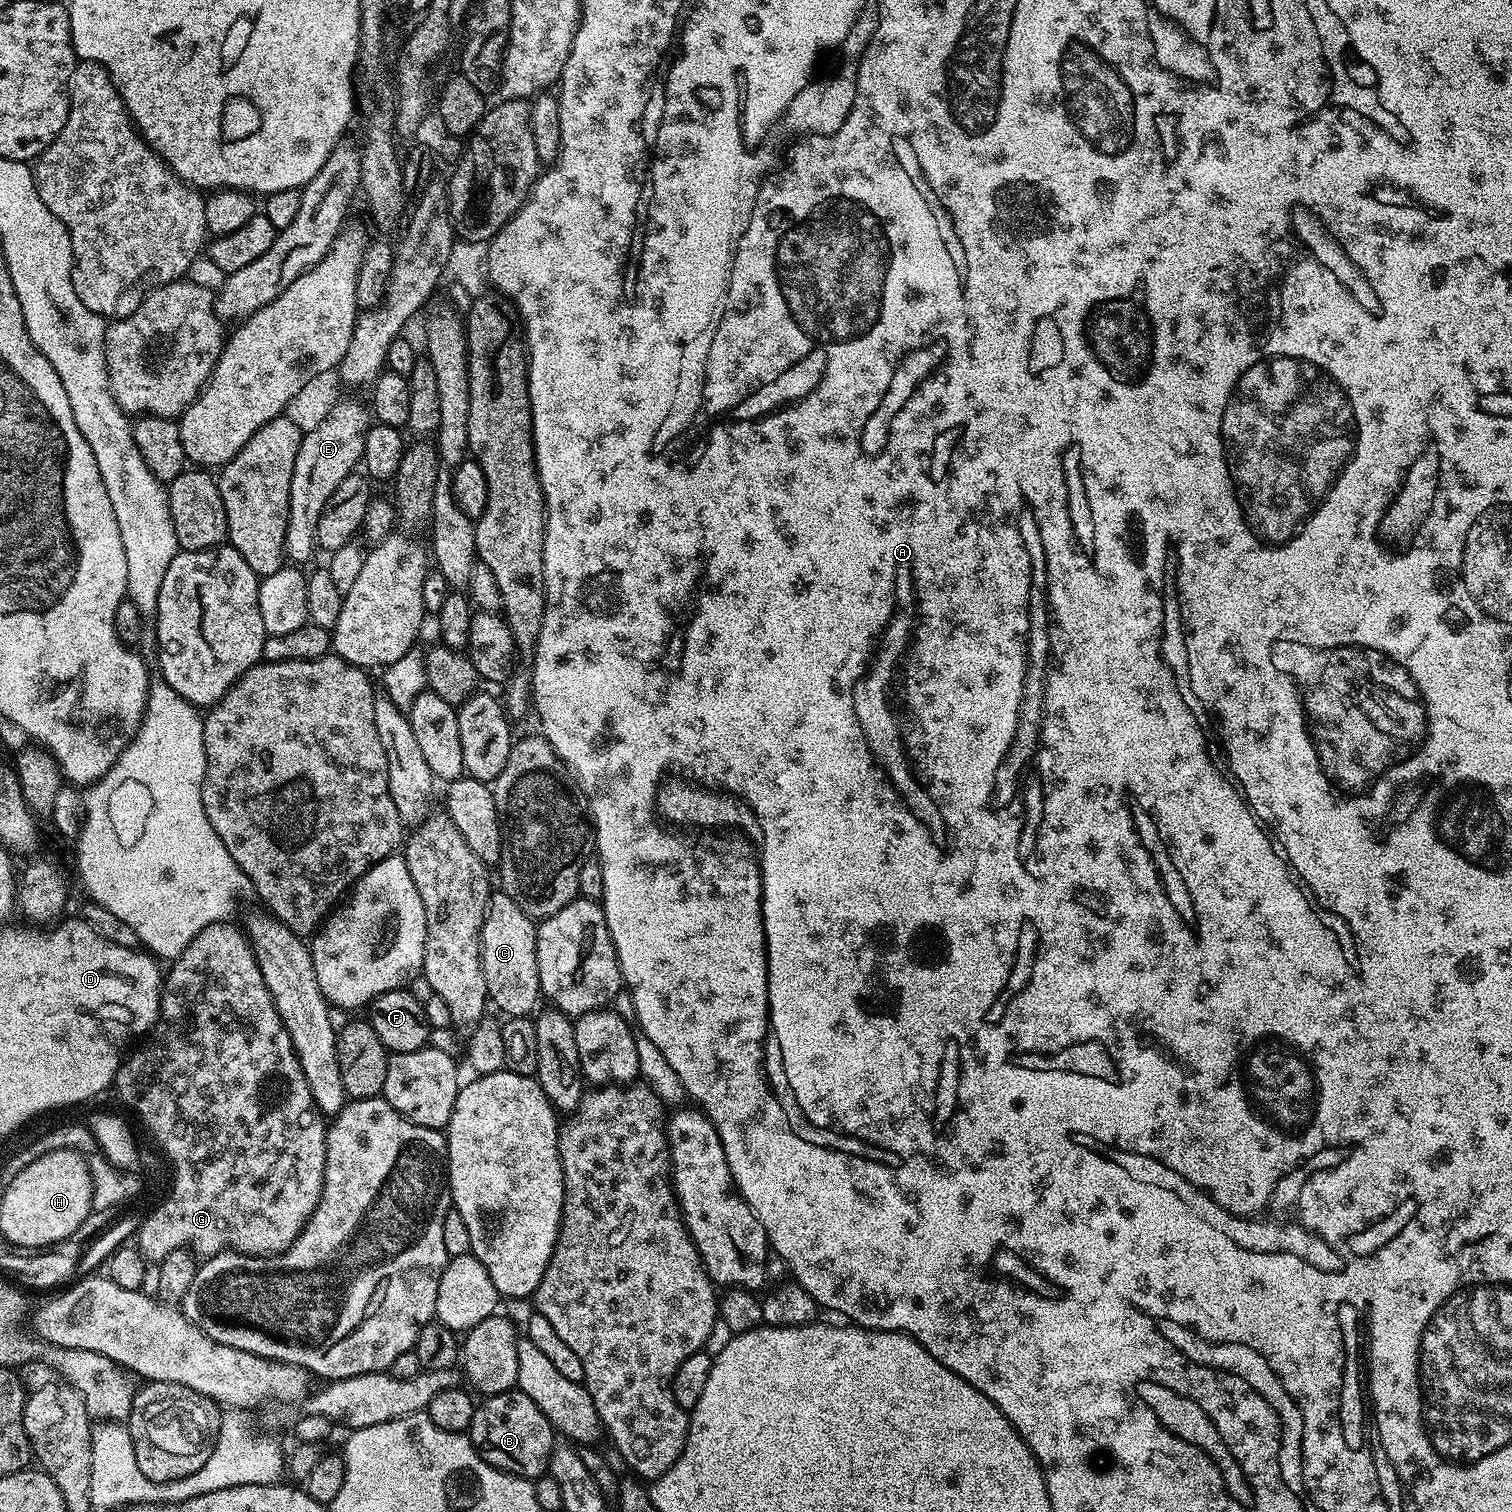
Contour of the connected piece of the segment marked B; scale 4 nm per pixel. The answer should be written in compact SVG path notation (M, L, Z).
M522 1391L483 1397L476 1405L467 1435L471 1436L477 1454L503 1472L513 1472L515 1476L523 1476L533 1482L548 1472L554 1447L554 1429L546 1414L542 1414L542 1410L538 1410L538 1406L534 1406L534 1402L530 1402Z

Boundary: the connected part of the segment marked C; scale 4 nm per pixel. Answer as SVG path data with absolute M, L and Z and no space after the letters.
M502 890L493 891L489 895L488 907L484 910L484 924L480 927L480 965L486 978L491 1007L505 1012L505 1017L531 1017L537 1011L536 1003L541 1003L536 953L537 927L537 921L526 915L518 902L514 902L514 898Z

